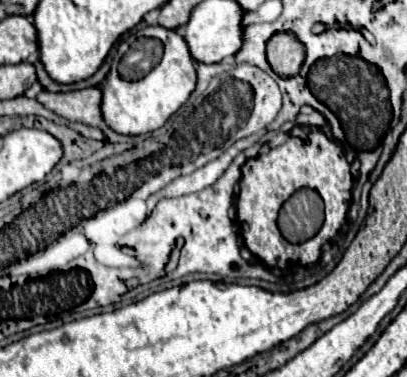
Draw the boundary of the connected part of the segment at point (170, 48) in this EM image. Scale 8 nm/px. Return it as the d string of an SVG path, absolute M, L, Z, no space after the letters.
M147 26L143 28L143 34L153 34L153 38L159 38L163 42L165 46L163 60L147 76L143 76L137 82L129 82L121 78L117 68L113 68L113 74L107 76L107 82L101 84L101 92L103 92L101 110L103 110L105 122L113 130L121 134L129 134L129 136L147 134L161 128L167 122L167 118L189 100L189 94L193 92L197 82L195 60L189 56L189 46L185 44L185 38L177 30Z

